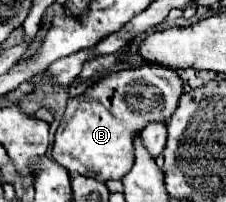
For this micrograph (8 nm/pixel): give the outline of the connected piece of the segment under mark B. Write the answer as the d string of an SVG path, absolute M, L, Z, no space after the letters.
M150 63L102 75L82 95L68 99L64 117L54 137L54 161L66 167L72 175L92 175L104 183L108 179L122 179L134 163L136 135L148 123L166 123L166 119L176 111L182 93L184 83L176 71L170 69L168 95L168 69Z

